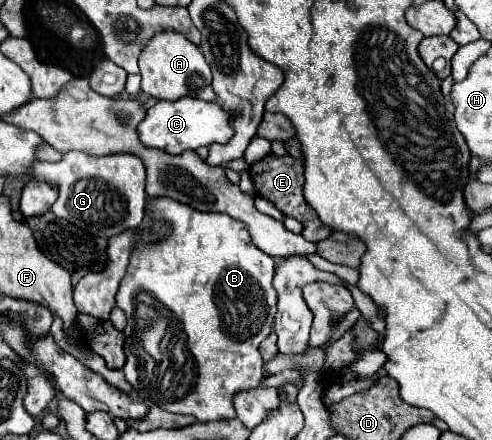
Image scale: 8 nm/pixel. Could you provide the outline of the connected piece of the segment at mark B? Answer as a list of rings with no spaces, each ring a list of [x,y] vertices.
[[[153,198],[153,200],[149,200],[149,208],[153,210],[153,220],[171,222],[173,232],[163,242],[151,244],[147,240],[141,240],[139,246],[133,250],[133,258],[129,260],[127,274],[121,280],[121,288],[117,292],[117,306],[127,316],[127,328],[125,328],[127,362],[123,366],[123,374],[125,374],[127,382],[137,390],[137,396],[143,402],[155,404],[155,406],[159,406],[167,412],[193,414],[199,422],[209,422],[209,420],[219,420],[219,418],[235,418],[235,410],[233,410],[233,404],[231,404],[233,394],[239,392],[239,390],[257,388],[257,384],[263,378],[263,372],[261,372],[263,358],[259,354],[259,344],[273,330],[273,318],[275,318],[275,312],[277,312],[277,290],[273,286],[275,260],[269,254],[261,252],[257,246],[253,246],[253,240],[249,238],[249,228],[245,226],[245,222],[237,222],[235,218],[229,218],[227,214],[197,212],[197,210],[193,210],[185,204],[179,204],[171,198]]]

